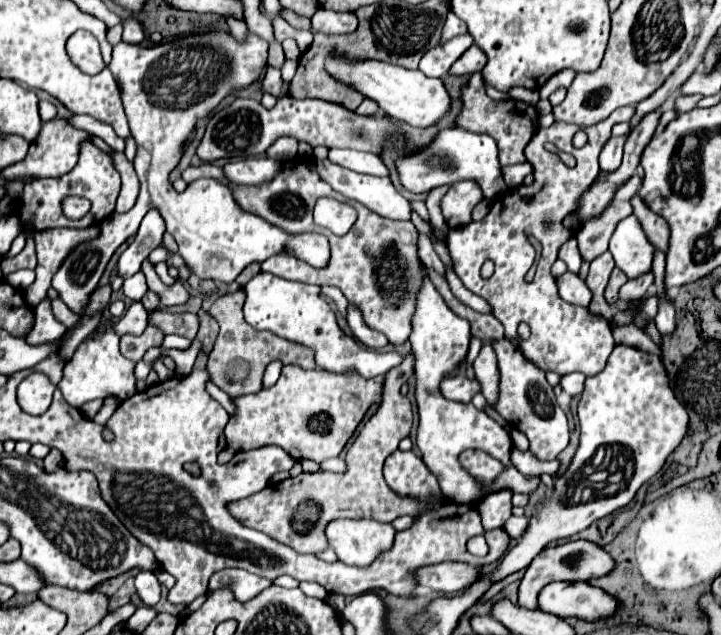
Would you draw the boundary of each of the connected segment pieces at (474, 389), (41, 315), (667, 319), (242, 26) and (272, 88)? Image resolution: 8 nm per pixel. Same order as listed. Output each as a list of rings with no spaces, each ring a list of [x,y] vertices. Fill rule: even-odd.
[[[455,376],[449,380],[443,380],[439,384],[439,392],[447,400],[455,402],[471,402],[471,398],[479,392],[479,384],[469,380],[467,376]]]
[[[45,298],[37,308],[35,308],[35,326],[33,330],[27,334],[25,342],[31,346],[39,346],[39,344],[55,344],[63,334],[67,332],[67,328],[63,328],[63,324],[59,324],[53,316],[51,316],[51,304]]]
[[[659,298],[659,310],[657,310],[657,316],[653,318],[659,332],[667,334],[667,332],[675,330],[675,316],[673,314],[675,312],[669,310],[669,302],[665,298]]]
[[[226,18],[226,22],[229,26],[229,31],[231,34],[233,34],[233,36],[239,40],[239,42],[243,42],[248,33],[245,22],[235,18]]]
[[[267,68],[267,74],[263,78],[263,90],[273,96],[279,96],[279,94],[287,94],[287,88],[289,84],[283,84],[281,72],[277,68]]]

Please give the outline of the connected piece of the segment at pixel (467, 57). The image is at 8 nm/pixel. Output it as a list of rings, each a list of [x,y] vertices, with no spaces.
[[[471,46],[453,66],[449,74],[475,74],[481,72],[483,66],[487,64],[487,56],[483,54],[483,50],[479,46]]]

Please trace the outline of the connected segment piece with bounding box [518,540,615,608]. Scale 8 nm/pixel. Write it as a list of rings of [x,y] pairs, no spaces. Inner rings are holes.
[[[575,540],[575,542],[555,546],[555,548],[543,548],[543,552],[539,552],[533,558],[523,580],[520,581],[518,604],[525,608],[538,608],[537,594],[545,584],[555,582],[555,580],[569,580],[569,582],[583,580],[583,582],[587,582],[591,578],[599,578],[599,576],[611,572],[613,566],[615,564],[613,564],[611,556],[605,550],[601,550],[597,544],[587,542],[587,540]]]

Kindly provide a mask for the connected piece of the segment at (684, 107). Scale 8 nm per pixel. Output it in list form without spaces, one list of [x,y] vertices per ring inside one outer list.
[[[701,94],[679,96],[679,98],[675,98],[675,110],[677,110],[677,114],[683,114],[683,112],[687,112],[687,110],[693,110],[699,98],[701,98]]]

